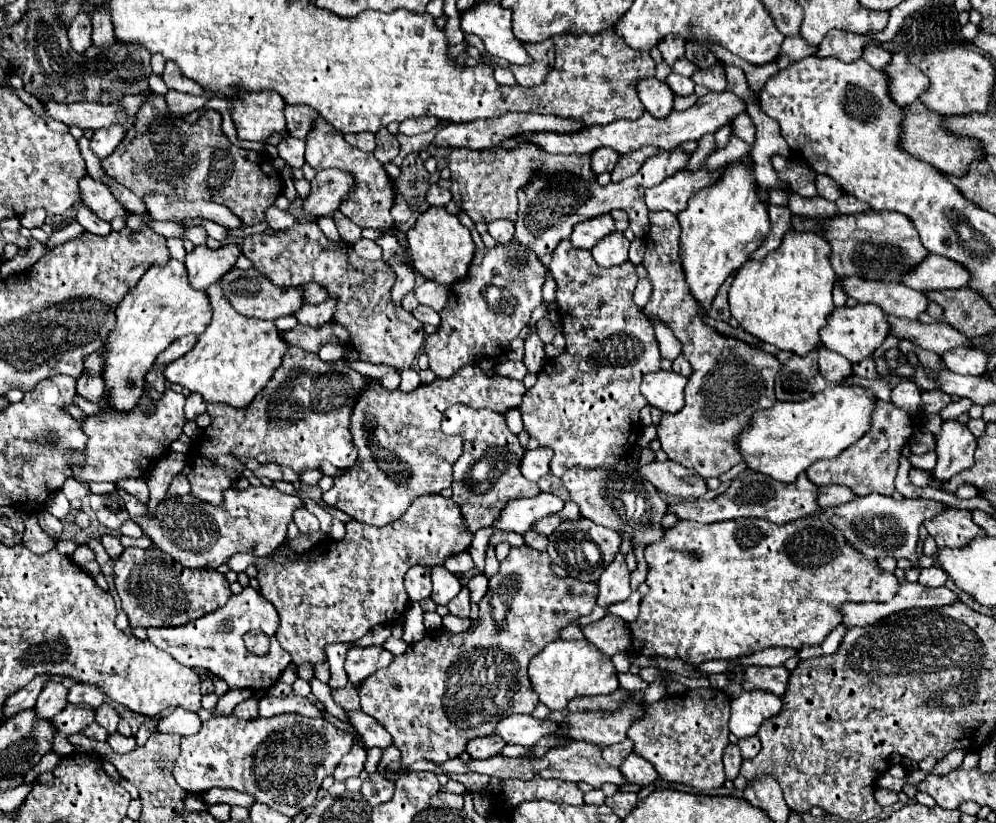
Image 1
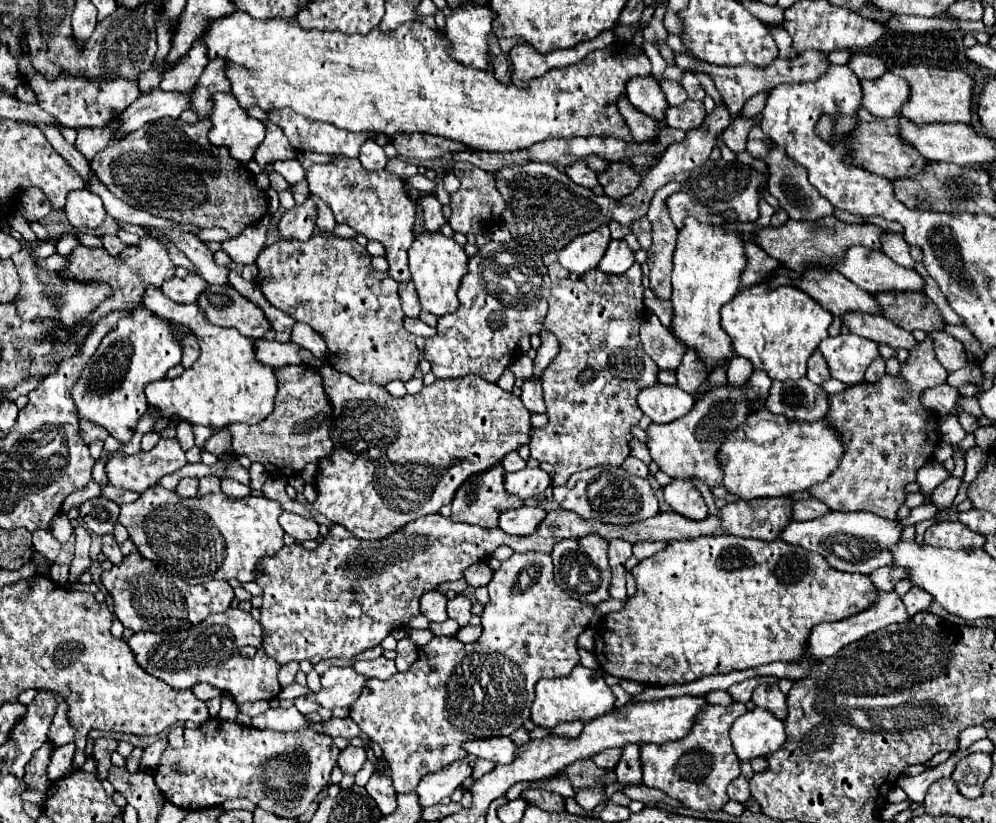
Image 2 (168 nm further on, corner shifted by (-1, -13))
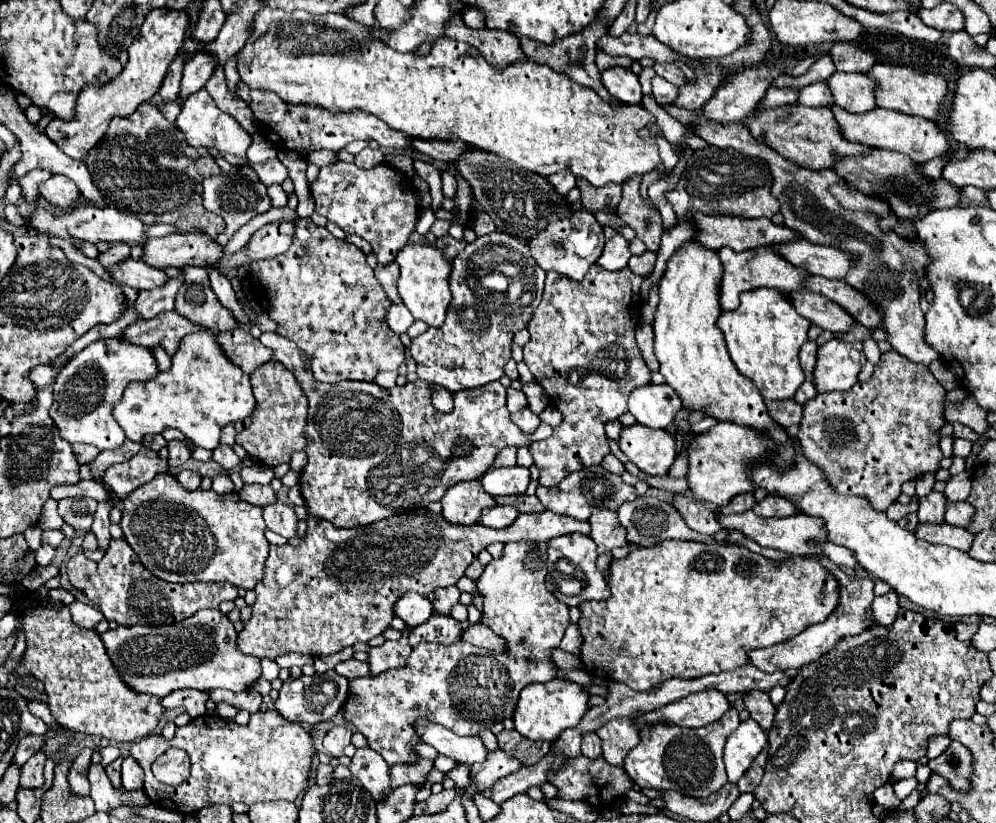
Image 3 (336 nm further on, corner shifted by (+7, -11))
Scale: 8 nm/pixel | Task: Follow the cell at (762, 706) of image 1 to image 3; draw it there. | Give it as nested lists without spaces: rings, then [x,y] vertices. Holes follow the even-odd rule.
[[[745,720],[733,730],[725,744],[725,770],[729,776],[729,782],[737,784],[737,780],[747,772],[755,756],[767,746],[767,734],[755,720]]]

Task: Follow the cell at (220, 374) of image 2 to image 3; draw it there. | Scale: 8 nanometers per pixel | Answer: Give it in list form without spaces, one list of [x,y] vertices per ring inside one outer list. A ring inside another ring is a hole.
[[[197,332],[187,336],[175,356],[171,368],[147,382],[135,382],[123,392],[123,400],[115,404],[113,416],[125,430],[127,438],[141,442],[149,434],[161,434],[165,428],[177,428],[195,446],[215,450],[223,426],[247,418],[255,408],[249,376],[231,364],[221,352],[213,332]]]

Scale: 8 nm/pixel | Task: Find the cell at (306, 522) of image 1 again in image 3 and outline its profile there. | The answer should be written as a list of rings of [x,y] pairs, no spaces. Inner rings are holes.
[[[275,502],[263,508],[263,520],[269,530],[281,534],[283,538],[295,538],[295,528],[297,528],[297,516],[289,504]]]

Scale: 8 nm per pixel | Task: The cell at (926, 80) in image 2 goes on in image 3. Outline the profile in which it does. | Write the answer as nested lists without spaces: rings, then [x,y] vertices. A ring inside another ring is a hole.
[[[875,64],[865,76],[875,80],[875,102],[879,108],[897,110],[911,116],[921,116],[933,120],[939,114],[939,106],[943,96],[947,94],[947,82],[943,76],[935,74],[919,74],[907,66],[889,66],[889,64]]]

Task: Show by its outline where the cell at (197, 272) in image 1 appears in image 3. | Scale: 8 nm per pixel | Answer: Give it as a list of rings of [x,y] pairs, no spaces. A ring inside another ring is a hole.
[[[125,258],[123,262],[109,266],[107,272],[113,282],[131,286],[135,290],[155,288],[155,286],[161,286],[167,282],[167,276],[163,270],[151,268],[147,262],[143,262],[143,260],[137,262],[133,258]]]

